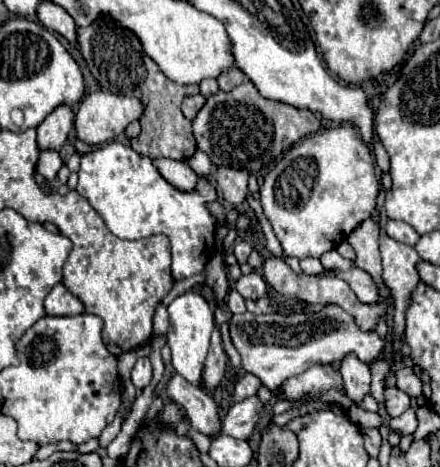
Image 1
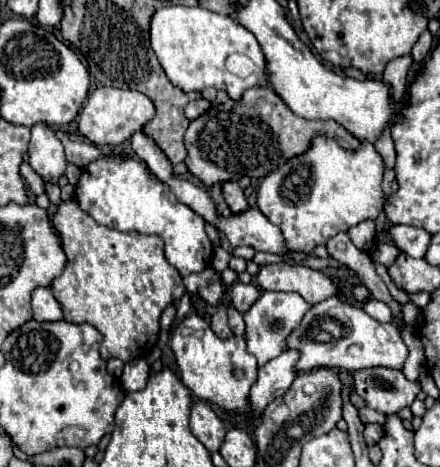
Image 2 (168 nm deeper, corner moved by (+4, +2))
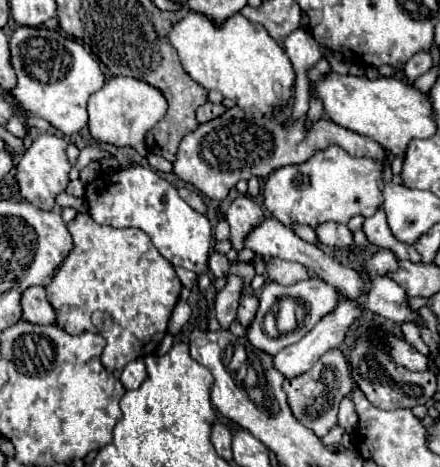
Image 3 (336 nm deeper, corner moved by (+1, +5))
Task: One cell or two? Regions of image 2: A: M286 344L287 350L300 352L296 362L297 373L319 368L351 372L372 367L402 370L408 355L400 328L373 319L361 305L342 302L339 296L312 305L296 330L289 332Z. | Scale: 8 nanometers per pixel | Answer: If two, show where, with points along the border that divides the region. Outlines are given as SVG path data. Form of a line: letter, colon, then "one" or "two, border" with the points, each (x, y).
A: one

